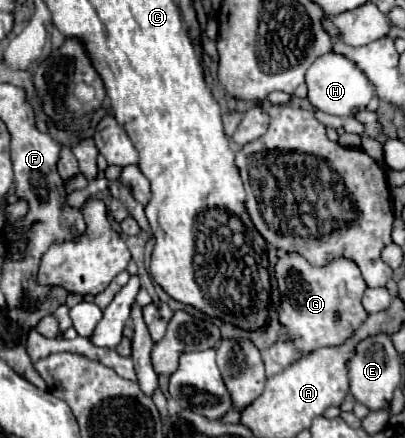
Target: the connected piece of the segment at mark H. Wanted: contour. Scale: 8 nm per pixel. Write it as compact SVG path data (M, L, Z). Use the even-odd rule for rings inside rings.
M335 52L319 56L311 64L311 68L307 70L307 88L309 88L309 96L307 96L309 102L317 110L323 110L323 112L335 114L335 116L349 116L357 108L365 108L367 102L375 96L375 90L373 90L371 82L365 78L365 74L353 62L349 62L345 56L335 54Z

